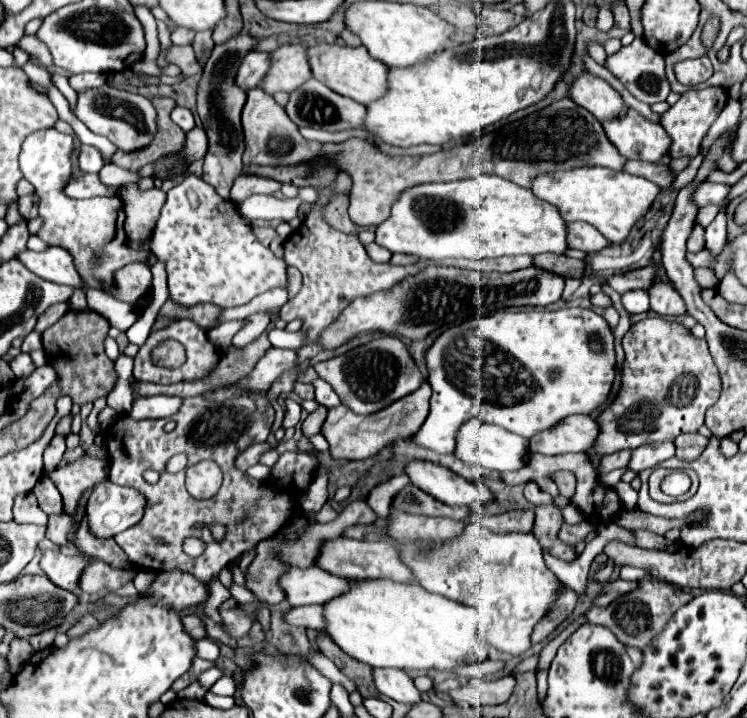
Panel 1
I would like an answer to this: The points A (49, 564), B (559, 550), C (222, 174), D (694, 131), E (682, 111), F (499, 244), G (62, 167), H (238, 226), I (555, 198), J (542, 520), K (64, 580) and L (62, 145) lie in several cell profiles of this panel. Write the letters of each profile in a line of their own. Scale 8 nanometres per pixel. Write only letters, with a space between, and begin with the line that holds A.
A K
B J
C
D E
F
G L
H
I

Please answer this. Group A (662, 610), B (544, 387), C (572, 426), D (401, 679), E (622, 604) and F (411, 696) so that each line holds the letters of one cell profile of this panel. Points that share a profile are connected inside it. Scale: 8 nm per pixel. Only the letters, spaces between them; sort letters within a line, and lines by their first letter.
A E
B
C
D F

